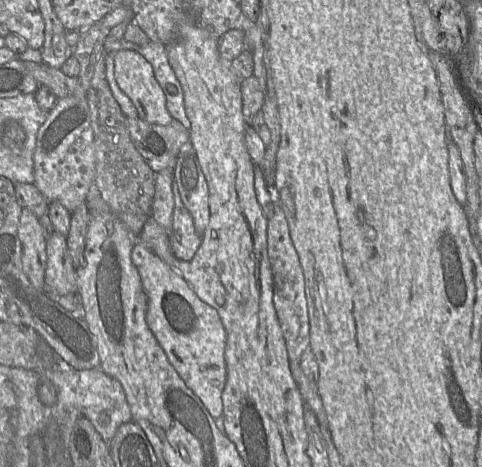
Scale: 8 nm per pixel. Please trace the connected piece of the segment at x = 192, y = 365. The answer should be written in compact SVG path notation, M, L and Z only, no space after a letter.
M136 242L134 245L131 258L139 272L148 298L146 321L150 330L186 386L201 400L214 419L221 417L223 415L222 393L227 378L225 360L227 333L218 311L202 301L175 269L161 260L141 242Z

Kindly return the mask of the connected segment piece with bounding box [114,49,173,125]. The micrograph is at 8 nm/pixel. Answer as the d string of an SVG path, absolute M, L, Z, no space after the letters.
M122 49L115 52L114 74L120 89L131 99L138 117L150 124L169 125L173 117L166 107L166 98L157 82L151 64L137 51Z

